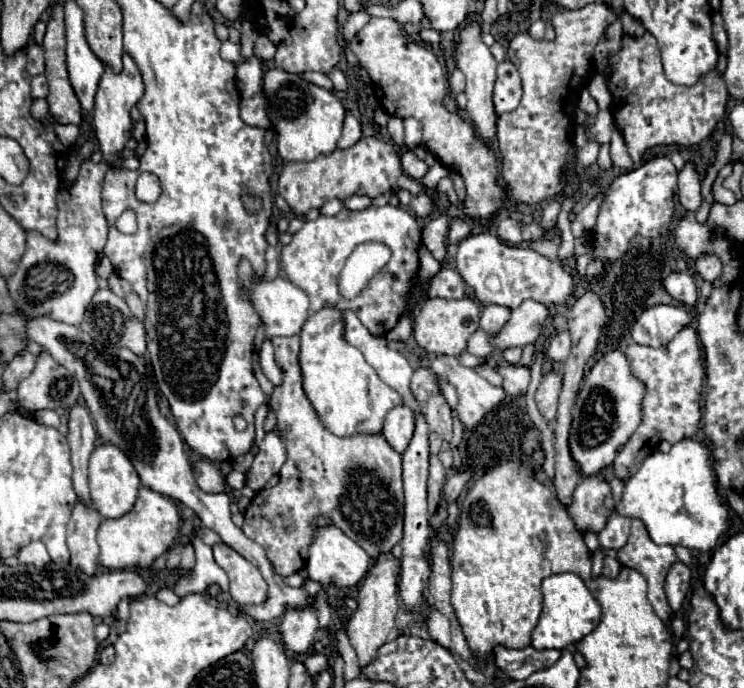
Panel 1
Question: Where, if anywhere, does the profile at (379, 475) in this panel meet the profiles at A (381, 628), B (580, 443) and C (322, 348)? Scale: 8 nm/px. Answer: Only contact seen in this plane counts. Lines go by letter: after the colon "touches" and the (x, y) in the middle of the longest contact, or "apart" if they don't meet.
A: touches (381, 554)
B: apart
C: touches (314, 407)

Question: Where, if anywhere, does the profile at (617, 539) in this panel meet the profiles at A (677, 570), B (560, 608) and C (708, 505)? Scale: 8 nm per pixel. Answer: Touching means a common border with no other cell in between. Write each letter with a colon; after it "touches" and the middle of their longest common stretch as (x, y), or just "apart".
A: apart
B: apart
C: touches (622, 515)

